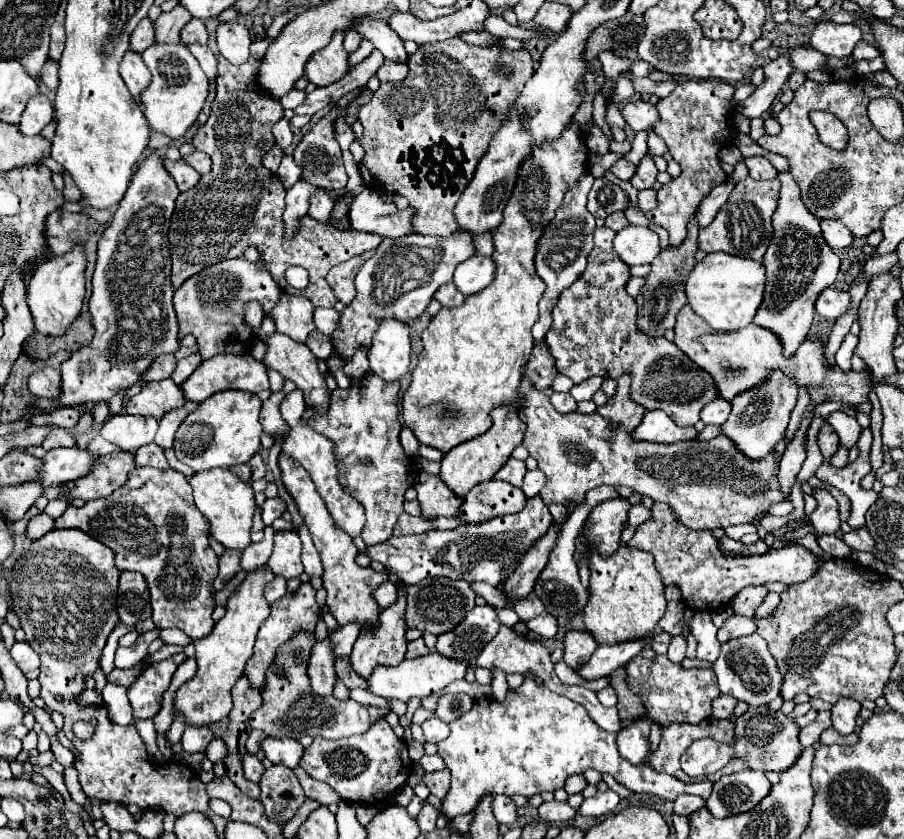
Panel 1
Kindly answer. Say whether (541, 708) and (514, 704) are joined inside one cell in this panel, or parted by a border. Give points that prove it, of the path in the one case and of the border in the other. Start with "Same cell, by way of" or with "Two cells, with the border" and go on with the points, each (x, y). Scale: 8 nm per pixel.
Same cell, by way of (528, 704)

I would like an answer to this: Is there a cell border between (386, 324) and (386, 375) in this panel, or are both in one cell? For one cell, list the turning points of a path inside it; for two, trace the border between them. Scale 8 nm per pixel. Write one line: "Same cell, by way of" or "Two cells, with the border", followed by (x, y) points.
Same cell, by way of (396, 350)

